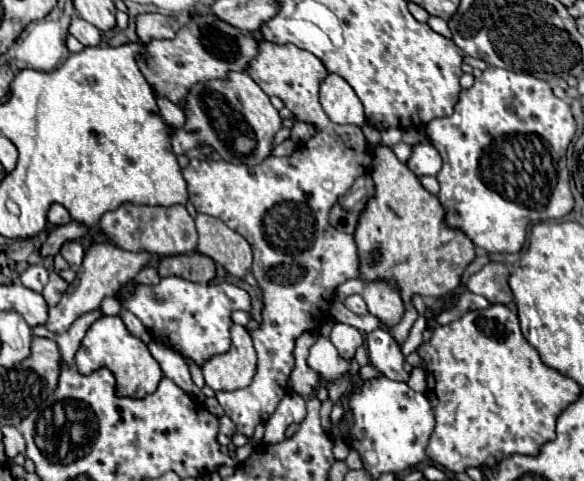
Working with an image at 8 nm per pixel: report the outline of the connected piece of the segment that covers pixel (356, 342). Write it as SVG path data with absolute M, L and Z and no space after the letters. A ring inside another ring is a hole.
M343 323L333 325L329 339L337 347L337 351L343 359L351 359L355 355L355 349L363 345L363 335L355 327L349 327Z

